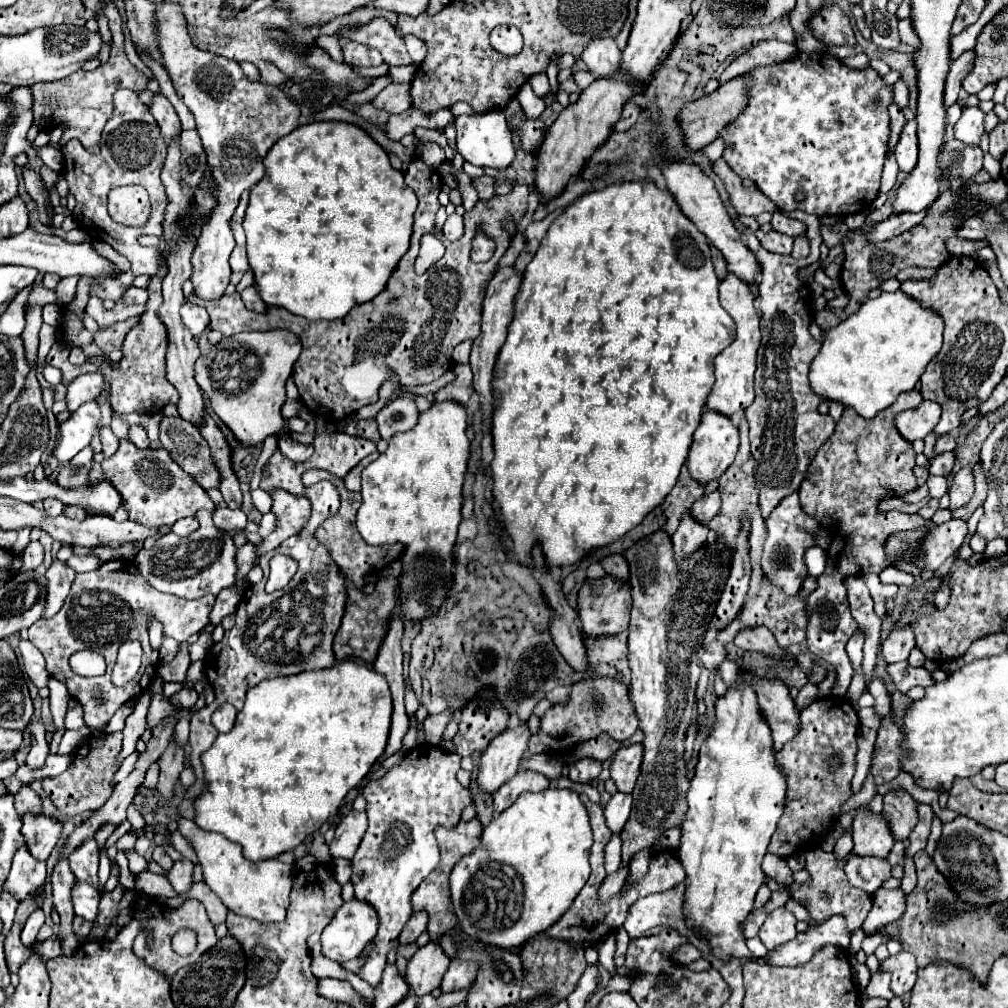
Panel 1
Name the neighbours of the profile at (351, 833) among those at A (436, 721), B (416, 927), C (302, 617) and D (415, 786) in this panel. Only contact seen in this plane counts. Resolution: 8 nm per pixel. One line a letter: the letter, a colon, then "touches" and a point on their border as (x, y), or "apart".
A: apart
B: apart
C: apart
D: touches (363, 836)

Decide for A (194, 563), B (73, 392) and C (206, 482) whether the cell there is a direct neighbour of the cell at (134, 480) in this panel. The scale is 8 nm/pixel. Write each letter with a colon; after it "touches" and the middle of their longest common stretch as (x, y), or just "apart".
A: touches (203, 508)
B: apart
C: touches (183, 468)

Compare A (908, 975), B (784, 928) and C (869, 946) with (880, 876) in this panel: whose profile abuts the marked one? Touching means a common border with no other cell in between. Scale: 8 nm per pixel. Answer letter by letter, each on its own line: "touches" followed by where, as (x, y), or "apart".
A: apart
B: apart
C: apart

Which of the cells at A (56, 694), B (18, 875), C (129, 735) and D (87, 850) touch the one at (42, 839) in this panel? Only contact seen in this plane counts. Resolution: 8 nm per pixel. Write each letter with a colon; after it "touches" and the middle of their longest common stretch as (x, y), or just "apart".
A: apart
B: touches (32, 855)
C: apart
D: apart

